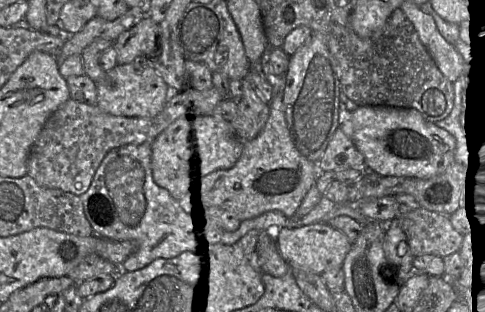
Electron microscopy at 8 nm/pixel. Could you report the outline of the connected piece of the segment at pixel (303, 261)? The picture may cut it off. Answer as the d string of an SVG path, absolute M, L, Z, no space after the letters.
M312 223L294 228L283 227L275 230L277 230L276 234L271 230L266 231L268 231L268 235L276 242L279 253L288 263L291 270L303 269L321 275L326 270L340 268L352 246L352 242L343 232L331 227L328 223Z

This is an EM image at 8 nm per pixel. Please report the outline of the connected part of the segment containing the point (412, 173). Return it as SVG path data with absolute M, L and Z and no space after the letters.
M358 106L354 111L345 114L341 120L341 127L364 156L366 167L382 177L398 176L428 179L444 172L454 162L455 139L453 136L434 123L426 121L413 108Z

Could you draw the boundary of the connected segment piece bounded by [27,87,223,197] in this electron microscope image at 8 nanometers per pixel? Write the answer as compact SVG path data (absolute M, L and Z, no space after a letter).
M186 87L172 96L155 117L128 118L104 113L96 105L69 98L49 117L33 144L27 161L27 175L43 188L60 189L79 197L88 190L96 170L110 150L152 141L179 118L211 116L222 100L215 87L208 90Z

